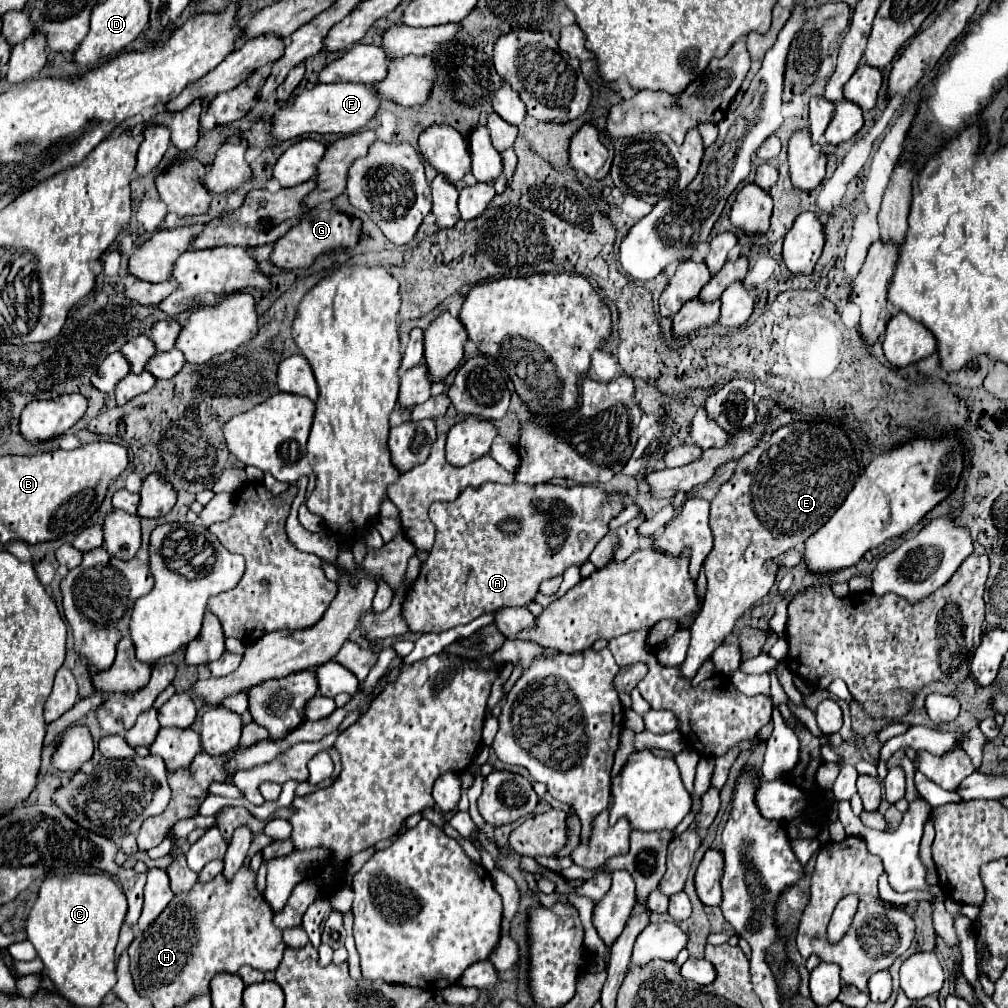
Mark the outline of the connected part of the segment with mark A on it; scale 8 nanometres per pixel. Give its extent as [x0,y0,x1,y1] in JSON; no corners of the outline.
[402,484,626,634]

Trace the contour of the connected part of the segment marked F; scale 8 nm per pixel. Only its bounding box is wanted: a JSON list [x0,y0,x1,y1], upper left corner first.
[270,84,382,146]

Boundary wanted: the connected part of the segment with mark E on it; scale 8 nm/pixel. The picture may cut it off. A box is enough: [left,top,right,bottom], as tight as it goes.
[680,422,858,678]

